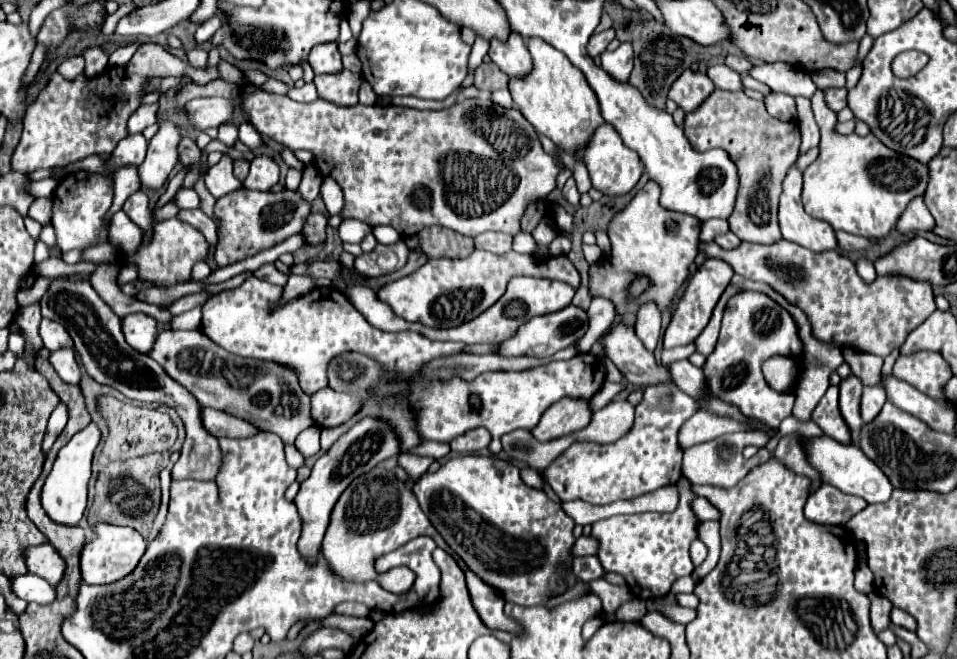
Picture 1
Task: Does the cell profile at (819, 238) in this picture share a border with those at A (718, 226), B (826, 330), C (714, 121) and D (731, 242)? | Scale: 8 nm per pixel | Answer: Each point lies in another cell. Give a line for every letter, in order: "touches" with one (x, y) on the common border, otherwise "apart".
A: apart
B: touches (808, 248)
C: touches (778, 201)
D: apart

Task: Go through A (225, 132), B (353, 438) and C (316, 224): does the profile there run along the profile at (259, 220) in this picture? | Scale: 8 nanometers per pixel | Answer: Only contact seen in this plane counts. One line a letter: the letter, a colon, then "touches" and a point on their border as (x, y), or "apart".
A: apart
B: apart
C: touches (306, 222)

